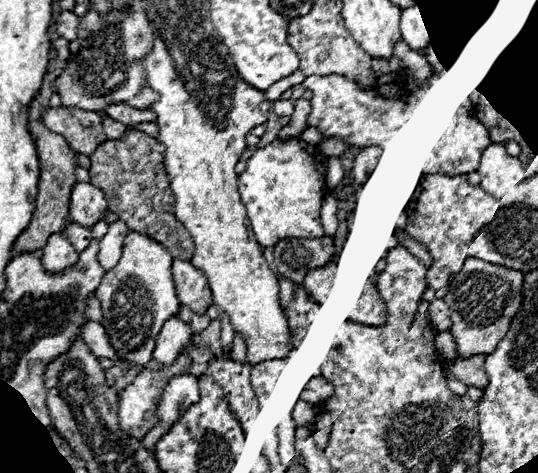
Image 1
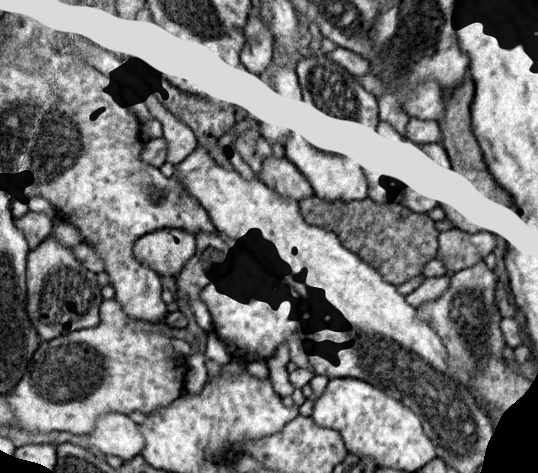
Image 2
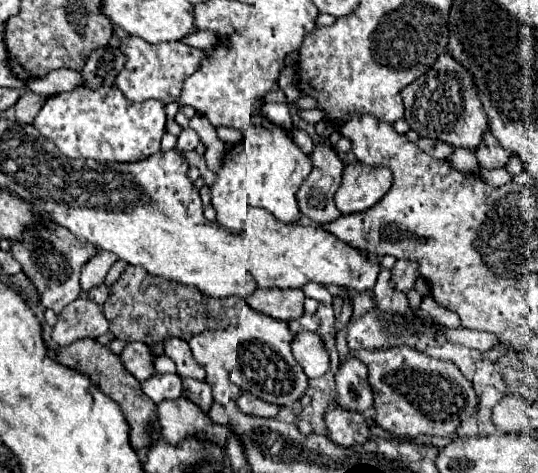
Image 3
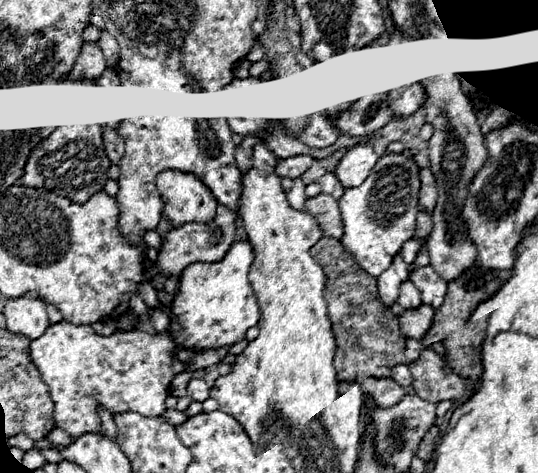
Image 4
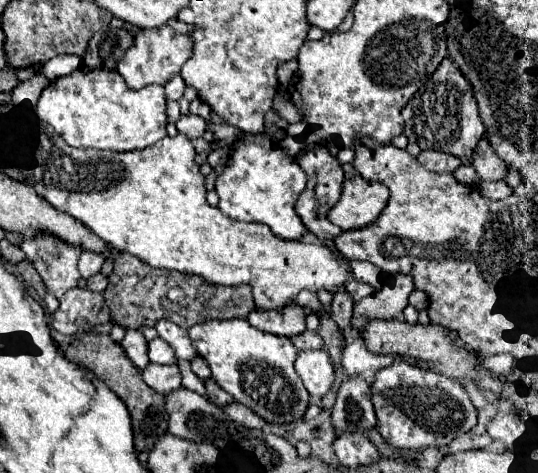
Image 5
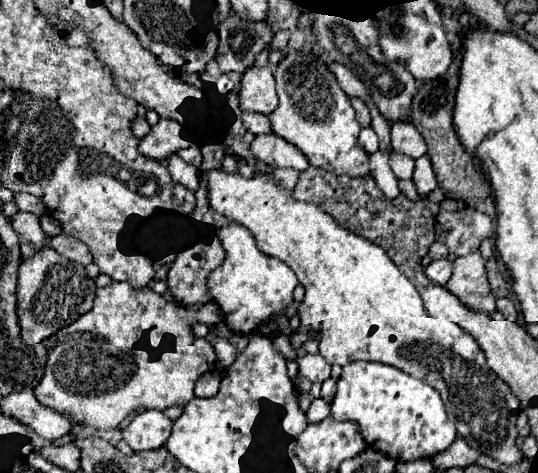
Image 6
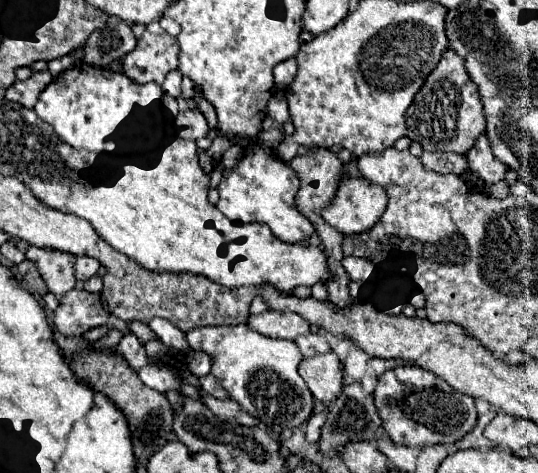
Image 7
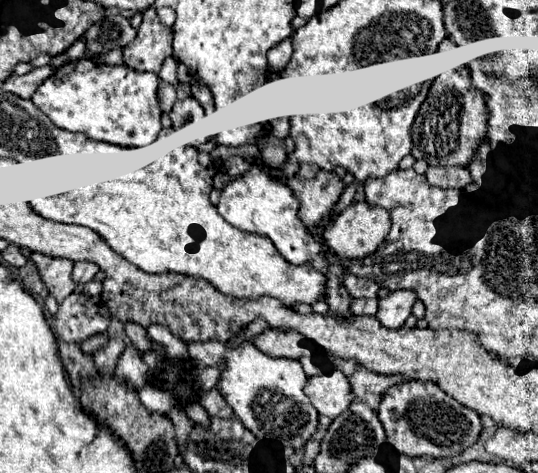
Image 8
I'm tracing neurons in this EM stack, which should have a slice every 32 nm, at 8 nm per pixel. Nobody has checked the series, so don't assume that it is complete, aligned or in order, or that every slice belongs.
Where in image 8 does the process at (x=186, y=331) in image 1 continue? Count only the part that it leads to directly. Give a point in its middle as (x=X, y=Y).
(x=331, y=393)

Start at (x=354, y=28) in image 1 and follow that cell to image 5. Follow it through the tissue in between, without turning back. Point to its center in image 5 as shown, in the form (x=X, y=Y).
(x=150, y=8)

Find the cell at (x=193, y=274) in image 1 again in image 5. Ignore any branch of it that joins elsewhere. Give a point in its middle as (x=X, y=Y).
(x=289, y=321)

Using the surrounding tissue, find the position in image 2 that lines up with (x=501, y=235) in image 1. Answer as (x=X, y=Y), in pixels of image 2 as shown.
(x=82, y=360)

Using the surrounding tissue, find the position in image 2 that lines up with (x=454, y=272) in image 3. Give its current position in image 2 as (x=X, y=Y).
(x=111, y=135)

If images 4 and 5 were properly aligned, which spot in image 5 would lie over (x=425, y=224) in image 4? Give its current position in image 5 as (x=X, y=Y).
(x=220, y=400)

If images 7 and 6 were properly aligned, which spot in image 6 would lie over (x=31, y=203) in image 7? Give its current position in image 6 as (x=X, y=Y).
(x=492, y=349)

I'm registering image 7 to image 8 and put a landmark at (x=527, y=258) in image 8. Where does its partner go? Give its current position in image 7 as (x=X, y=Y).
(x=526, y=253)

